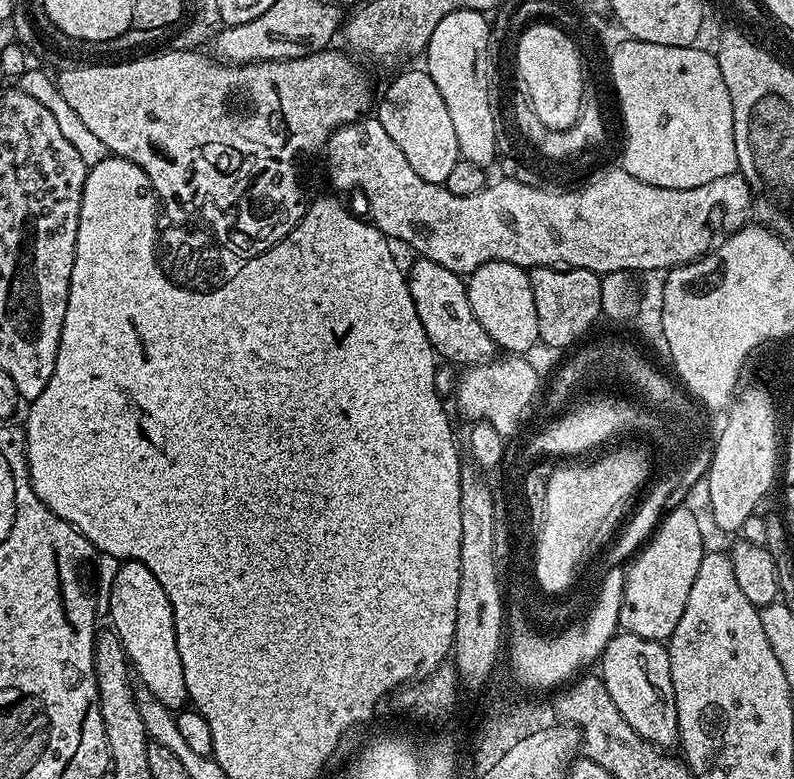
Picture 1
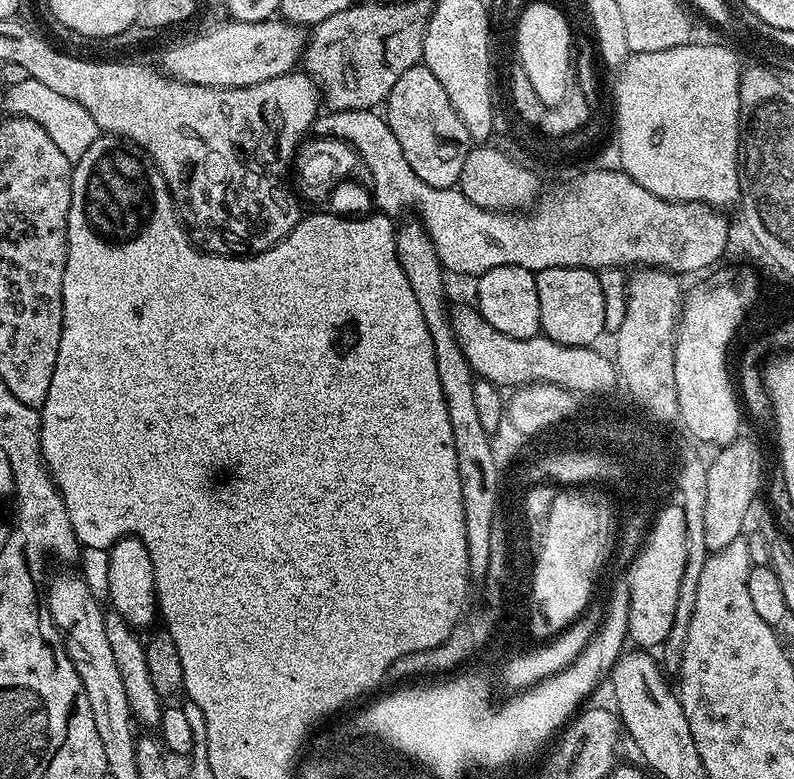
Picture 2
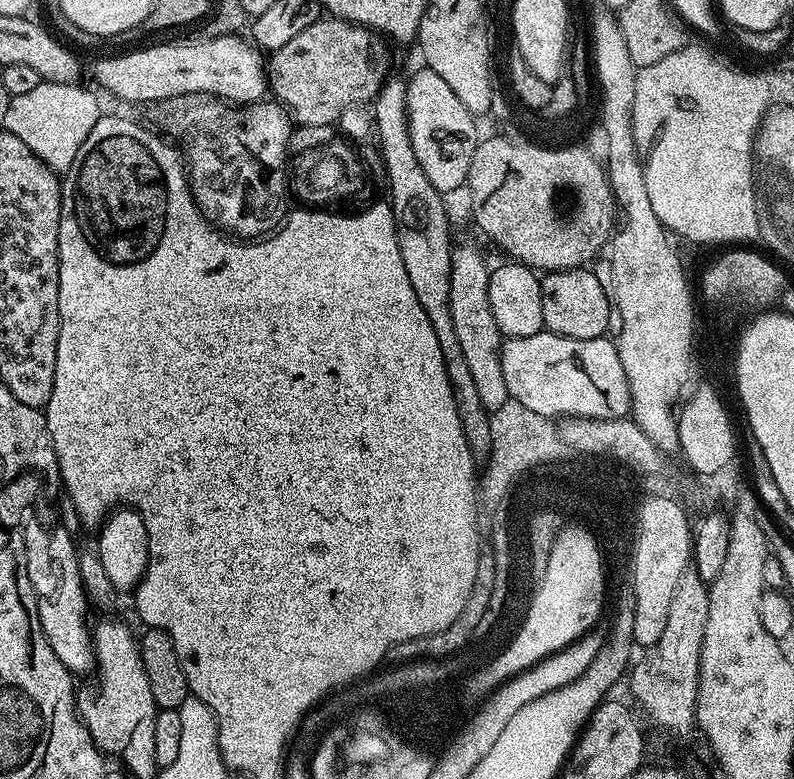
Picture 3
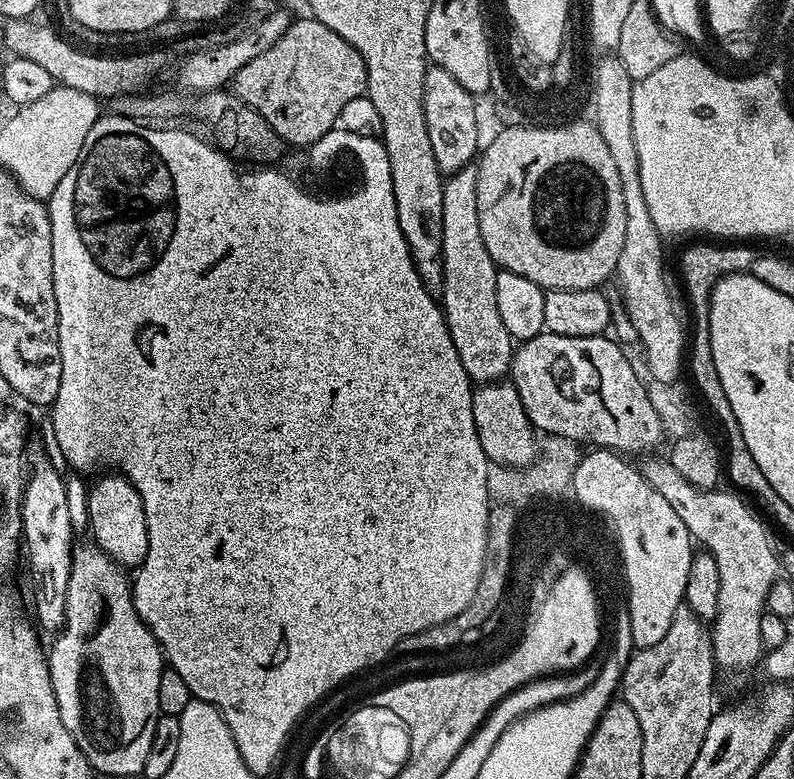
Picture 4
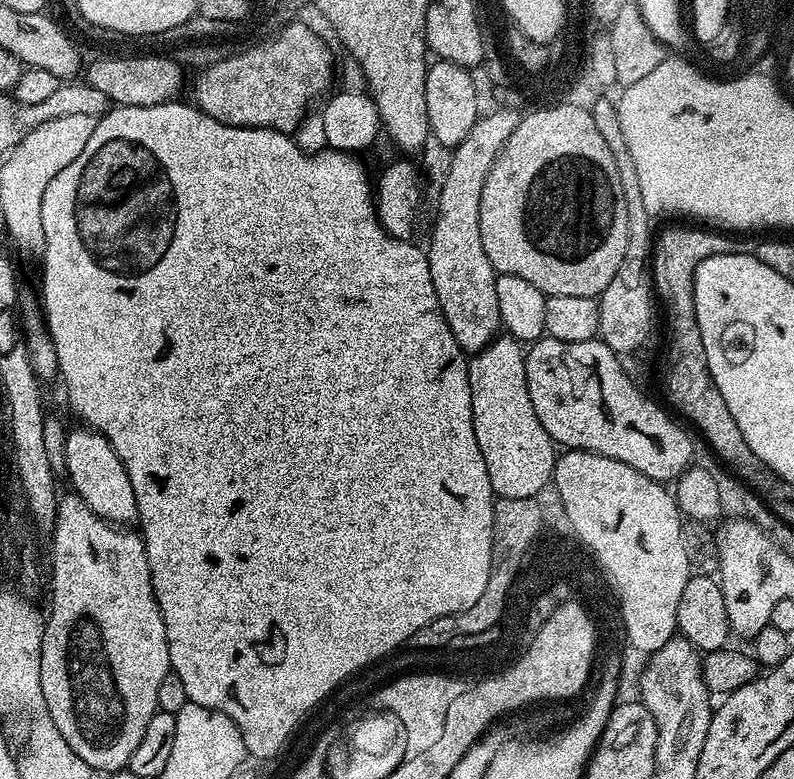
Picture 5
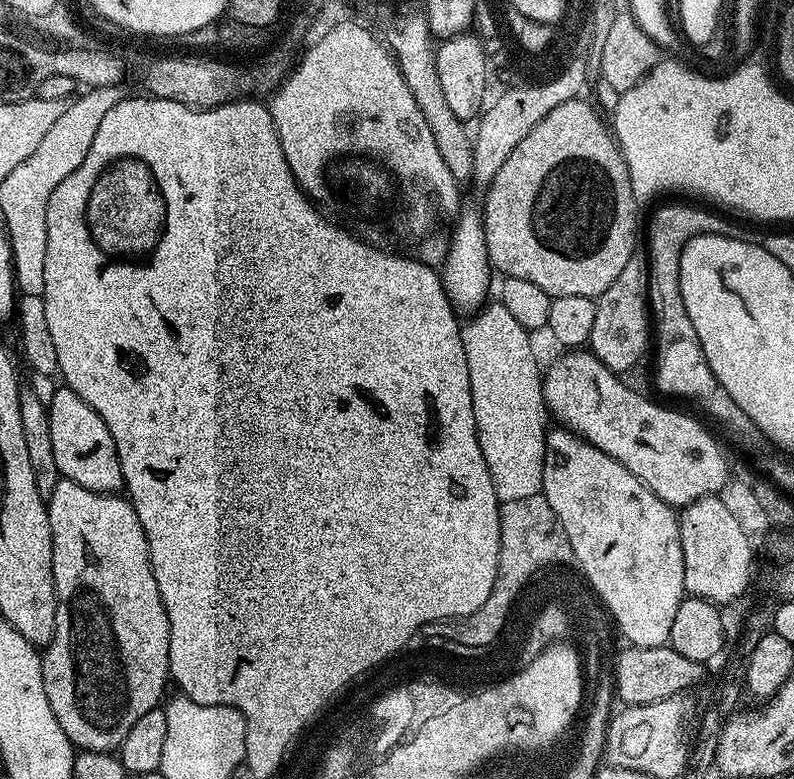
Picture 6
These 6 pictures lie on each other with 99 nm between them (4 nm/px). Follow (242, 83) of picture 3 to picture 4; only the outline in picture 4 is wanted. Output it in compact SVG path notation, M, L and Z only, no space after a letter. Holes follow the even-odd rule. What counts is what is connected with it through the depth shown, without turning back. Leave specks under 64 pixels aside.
M8 18L3 21L4 44L9 53L38 62L38 66L44 67L57 85L78 90L83 96L111 98L139 93L147 89L144 87L164 64L160 56L95 56L95 51L85 50L72 42L67 44L68 40L55 27L47 28L34 21L32 18Z

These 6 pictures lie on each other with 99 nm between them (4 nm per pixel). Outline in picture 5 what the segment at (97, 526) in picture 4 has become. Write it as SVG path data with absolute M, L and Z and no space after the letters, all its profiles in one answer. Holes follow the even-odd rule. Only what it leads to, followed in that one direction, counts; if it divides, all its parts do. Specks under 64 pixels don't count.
M84 426L72 428L65 438L65 470L66 480L72 483L71 491L80 496L94 514L121 526L131 525L137 519L138 502L134 498L134 486L130 486L126 466L122 466L118 454L114 454L102 433Z

